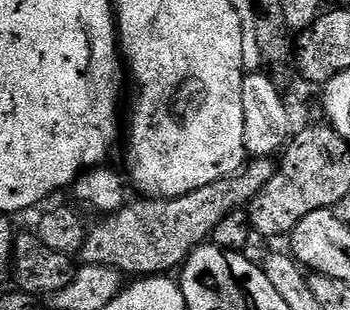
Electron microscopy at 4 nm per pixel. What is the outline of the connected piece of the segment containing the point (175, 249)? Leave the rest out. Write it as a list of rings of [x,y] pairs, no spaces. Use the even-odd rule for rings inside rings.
[[[252,158],[245,161],[244,167],[237,172],[218,180],[214,184],[206,184],[206,188],[198,188],[186,196],[177,198],[141,197],[140,202],[129,201],[113,214],[101,217],[96,227],[89,229],[84,236],[84,243],[78,258],[85,266],[109,266],[120,271],[121,275],[132,276],[164,276],[177,268],[183,267],[184,261],[196,251],[196,247],[205,245],[211,239],[214,227],[230,212],[244,210],[249,202],[258,196],[258,192],[270,180],[276,171],[277,163],[272,158]]]

